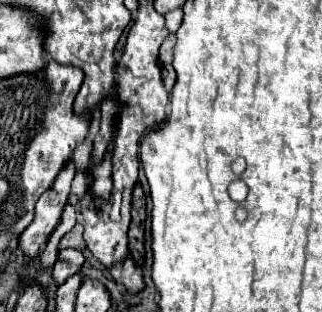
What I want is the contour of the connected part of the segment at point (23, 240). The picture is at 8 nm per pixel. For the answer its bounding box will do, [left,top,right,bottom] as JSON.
[18,160,74,260]

